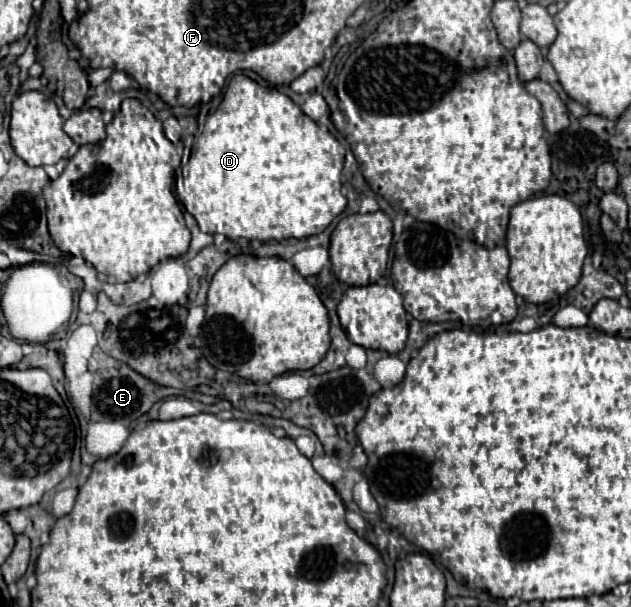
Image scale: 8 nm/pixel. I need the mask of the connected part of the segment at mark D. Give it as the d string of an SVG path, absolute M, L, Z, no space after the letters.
M235 74L219 108L207 118L205 128L193 144L188 163L175 177L175 195L197 220L201 232L223 234L229 240L287 240L321 234L347 206L341 194L344 146L323 126L307 118L283 92L263 88L255 80Z

